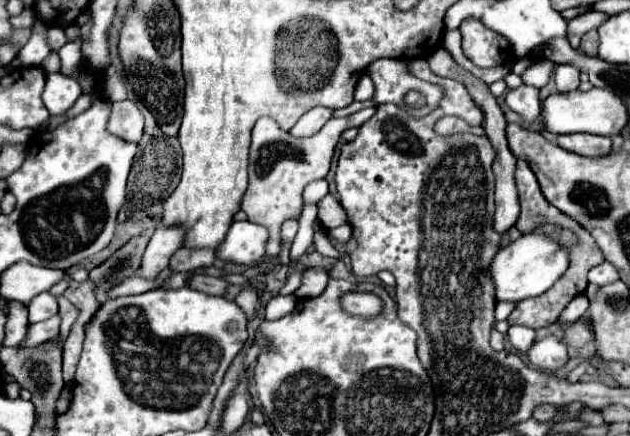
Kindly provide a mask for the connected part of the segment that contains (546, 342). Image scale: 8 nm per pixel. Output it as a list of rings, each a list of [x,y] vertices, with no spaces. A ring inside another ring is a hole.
[[[553,335],[537,341],[531,349],[529,349],[529,361],[531,365],[535,365],[537,369],[543,369],[543,371],[557,371],[561,369],[567,361],[569,361],[569,355],[567,355],[567,345],[561,343],[559,339],[555,339]]]

